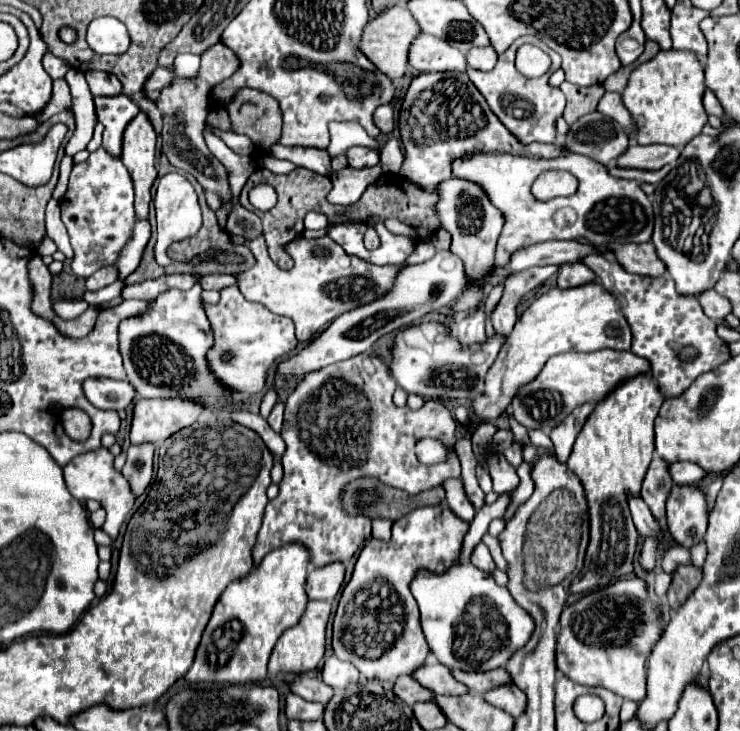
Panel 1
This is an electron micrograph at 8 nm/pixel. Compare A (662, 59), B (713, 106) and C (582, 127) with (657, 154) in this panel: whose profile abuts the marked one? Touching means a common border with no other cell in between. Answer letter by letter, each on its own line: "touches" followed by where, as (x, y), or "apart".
A: touches (656, 143)
B: apart
C: touches (623, 153)

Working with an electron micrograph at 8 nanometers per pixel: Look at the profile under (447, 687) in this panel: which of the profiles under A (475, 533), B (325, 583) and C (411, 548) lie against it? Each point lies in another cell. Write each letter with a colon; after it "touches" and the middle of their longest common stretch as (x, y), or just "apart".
A: apart
B: apart
C: touches (420, 666)

